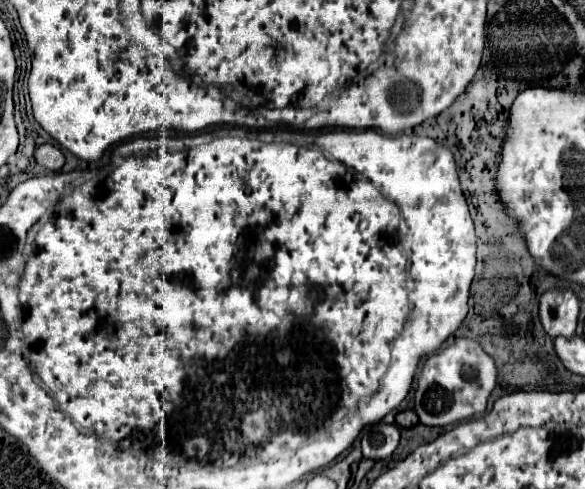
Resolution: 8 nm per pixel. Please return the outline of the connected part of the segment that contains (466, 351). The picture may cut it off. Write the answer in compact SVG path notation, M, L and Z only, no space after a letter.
M454 339L452 345L426 357L414 393L414 411L422 425L452 425L486 411L488 397L496 387L496 363L474 339Z

